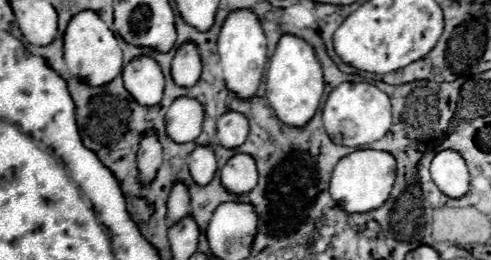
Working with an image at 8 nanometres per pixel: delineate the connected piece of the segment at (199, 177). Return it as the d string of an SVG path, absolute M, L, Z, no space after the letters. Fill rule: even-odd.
M196 147L190 155L190 163L188 163L190 175L194 179L196 185L208 185L214 175L216 175L216 155L208 149L208 147Z

